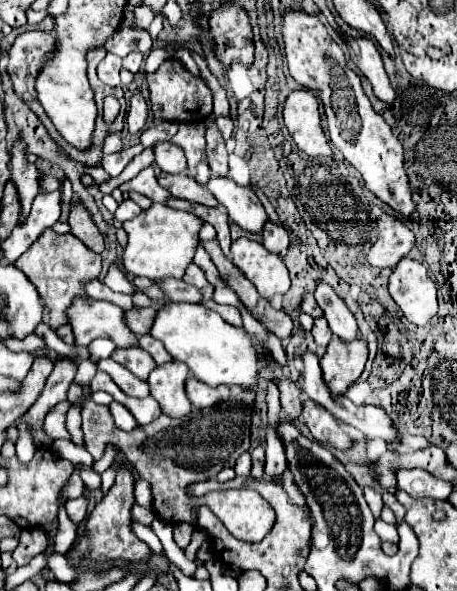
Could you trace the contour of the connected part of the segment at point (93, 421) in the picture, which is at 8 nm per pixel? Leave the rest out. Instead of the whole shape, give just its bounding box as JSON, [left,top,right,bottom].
[82,388,256,528]

